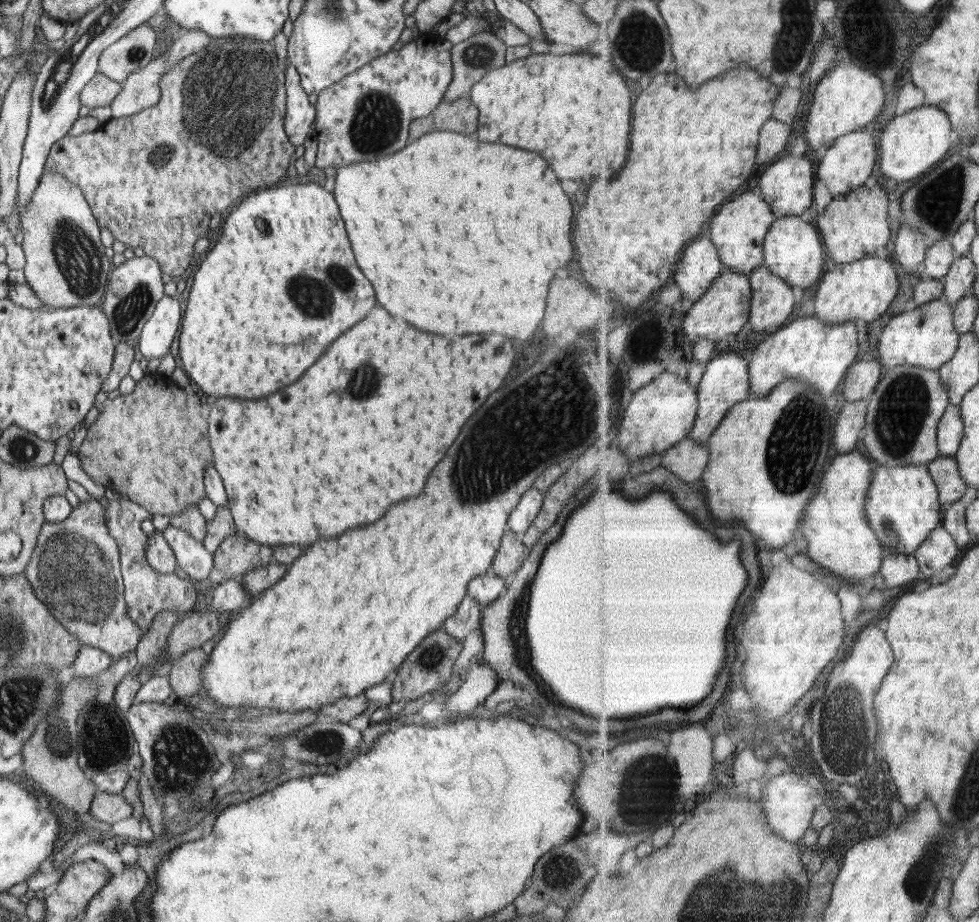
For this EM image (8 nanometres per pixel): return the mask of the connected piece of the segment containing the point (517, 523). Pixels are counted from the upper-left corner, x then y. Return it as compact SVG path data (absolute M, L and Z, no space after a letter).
M530 488L520 504L514 508L512 516L508 517L507 527L510 531L514 532L516 536L523 538L527 531L531 528L532 523L537 517L537 514L543 507L543 495L536 488Z

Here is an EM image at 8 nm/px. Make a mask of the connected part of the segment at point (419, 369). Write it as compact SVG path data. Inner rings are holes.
M376 306L366 316L366 320L362 320L360 324L356 324L354 328L344 332L338 340L334 340L330 344L330 348L326 350L326 354L320 356L320 360L312 368L308 368L304 372L304 376L300 376L300 380L296 380L292 386L282 388L280 392L276 392L272 396L266 396L264 400L218 398L212 406L212 410L210 410L210 416L208 416L207 439L213 452L212 463L225 486L228 497L226 505L231 510L237 531L245 534L249 540L268 546L298 544L304 547L304 544L312 544L318 538L336 538L336 536L342 534L342 530L374 524L376 520L380 520L388 512L388 508L394 502L402 502L406 498L418 496L424 490L428 474L446 456L448 448L456 440L456 436L458 436L460 428L464 426L464 422L486 402L486 398L502 384L502 380L506 378L506 374L512 368L512 360L514 360L512 340L502 338L502 336L494 336L494 340L496 340L494 346L490 346L492 338L488 338L488 336L464 336L462 346L460 346L460 342L458 340L454 342L454 338L446 340L444 336L422 332L422 330L406 324L404 320L392 318L384 308ZM448 350L450 350L450 358L452 358L450 368L456 368L456 372L452 370L450 384L442 384L442 372L438 370L438 362L440 362L440 358L444 358L448 354Z

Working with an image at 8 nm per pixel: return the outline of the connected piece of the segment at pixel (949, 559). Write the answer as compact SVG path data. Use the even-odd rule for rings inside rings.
M944 526L938 528L917 553L924 576L936 576L940 570L952 566L960 552L962 547L952 532Z

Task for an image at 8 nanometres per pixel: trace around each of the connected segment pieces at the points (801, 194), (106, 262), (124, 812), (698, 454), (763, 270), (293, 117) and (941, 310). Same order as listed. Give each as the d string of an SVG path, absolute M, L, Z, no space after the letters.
M787 151L778 161L768 167L761 178L759 190L764 198L772 204L779 217L782 216L807 216L808 210L816 202L814 186L816 186L816 164L813 153L796 156Z
M44 171L36 190L29 198L25 209L19 214L21 230L24 232L22 248L25 252L24 274L28 286L46 308L68 308L93 306L105 295L109 274L112 271L112 259L104 254L100 242L100 228L82 189L70 184L62 174L56 171Z
M101 791L97 792L93 799L89 813L100 822L114 824L132 814L132 806L126 802L121 793L110 794Z
M692 436L683 440L664 454L663 466L679 474L688 482L696 482L704 478L712 460L709 445L701 444Z
M767 263L749 275L755 288L751 323L756 331L788 326L800 290L778 276Z
M291 65L285 71L285 89L287 90L285 133L295 146L302 146L312 133L315 121L315 106L310 104L308 93L300 86L300 76Z
M946 298L933 300L889 322L879 341L880 360L887 368L912 364L941 369L955 358L961 340L962 332L956 327L955 305Z

